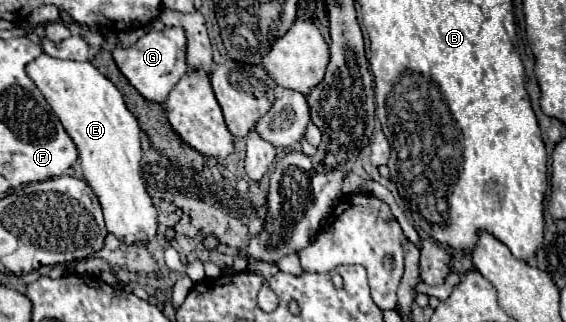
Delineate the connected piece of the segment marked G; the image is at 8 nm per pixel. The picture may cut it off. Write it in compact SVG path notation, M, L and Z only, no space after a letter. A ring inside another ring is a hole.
M164 28L162 32L146 32L136 44L130 48L116 46L114 62L120 72L128 78L128 82L150 102L164 104L170 90L178 84L178 80L188 72L186 64L186 34L182 28Z

